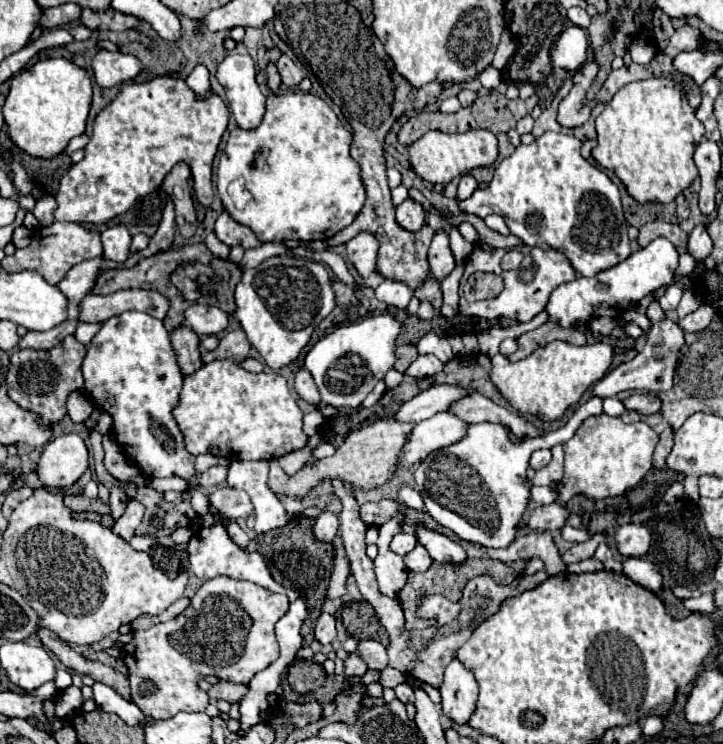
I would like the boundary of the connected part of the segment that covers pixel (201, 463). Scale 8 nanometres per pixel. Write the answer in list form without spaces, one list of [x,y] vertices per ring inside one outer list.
[[[202,454],[202,456],[198,456],[198,458],[196,458],[194,470],[196,470],[196,474],[202,474],[202,472],[204,472],[204,470],[208,470],[212,464],[222,464],[222,466],[228,466],[228,464],[230,464],[230,460],[220,460],[220,458],[216,458],[216,456]]]

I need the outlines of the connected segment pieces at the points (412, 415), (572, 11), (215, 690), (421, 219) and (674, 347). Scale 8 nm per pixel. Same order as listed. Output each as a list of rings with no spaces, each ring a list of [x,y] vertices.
[[[432,386],[428,390],[418,392],[414,398],[410,398],[408,402],[404,402],[396,412],[394,412],[394,420],[398,422],[422,422],[438,412],[446,412],[448,404],[452,404],[452,400],[458,400],[460,396],[468,394],[468,388],[460,388],[460,386]]]
[[[571,7],[567,9],[567,17],[580,28],[586,28],[590,24],[590,16],[588,16],[585,9],[580,7]]]
[[[220,680],[220,682],[216,682],[216,684],[208,690],[208,696],[210,696],[212,702],[216,702],[216,700],[226,700],[226,702],[234,704],[234,702],[238,702],[238,700],[244,696],[244,692],[248,692],[248,688],[246,688],[244,684],[234,684],[234,682],[224,682],[224,680]]]
[[[408,198],[396,208],[396,222],[408,232],[418,232],[426,224],[424,208],[412,198]]]
[[[654,302],[648,310],[648,318],[650,320],[660,320],[656,324],[656,330],[652,328],[652,332],[648,334],[648,342],[644,346],[644,350],[640,354],[636,354],[634,360],[624,362],[620,366],[616,366],[614,370],[610,370],[596,386],[594,386],[594,396],[600,398],[608,398],[608,396],[616,396],[622,390],[652,390],[652,392],[668,392],[674,386],[674,372],[676,372],[676,364],[678,364],[678,356],[680,356],[680,348],[684,346],[684,332],[682,328],[664,318],[662,308]]]

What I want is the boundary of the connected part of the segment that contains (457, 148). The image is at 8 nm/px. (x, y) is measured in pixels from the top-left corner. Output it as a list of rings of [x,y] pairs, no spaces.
[[[470,130],[464,134],[444,134],[428,132],[410,146],[410,166],[412,170],[430,184],[446,184],[462,172],[470,172],[478,166],[488,166],[498,156],[498,140],[488,130]]]

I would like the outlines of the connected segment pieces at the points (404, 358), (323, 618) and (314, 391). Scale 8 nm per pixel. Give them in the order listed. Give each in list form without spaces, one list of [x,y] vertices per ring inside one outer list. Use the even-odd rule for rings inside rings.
[[[402,344],[402,346],[396,348],[396,364],[394,364],[394,368],[396,368],[398,372],[404,372],[404,370],[408,368],[408,364],[410,364],[412,360],[416,360],[416,358],[418,358],[416,348],[414,348],[412,344]]]
[[[322,612],[318,622],[316,622],[316,628],[314,628],[314,634],[316,634],[316,640],[320,644],[330,644],[334,638],[336,638],[336,618],[328,612]]]
[[[298,370],[296,372],[296,392],[298,392],[298,396],[302,398],[302,400],[306,400],[308,404],[314,404],[314,406],[318,406],[320,404],[320,394],[318,394],[318,388],[316,388],[316,384],[314,384],[314,380],[312,380],[312,374],[308,372],[308,370]]]

